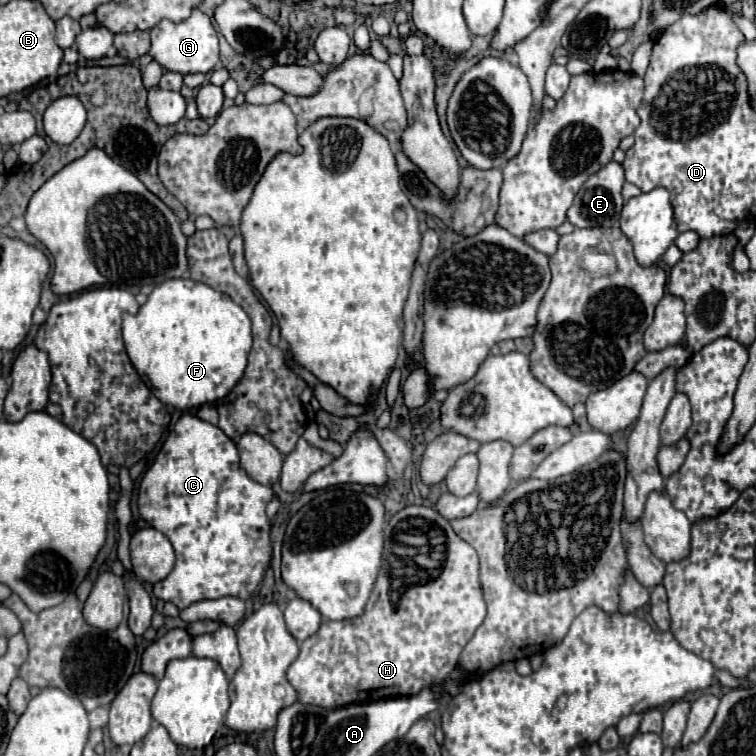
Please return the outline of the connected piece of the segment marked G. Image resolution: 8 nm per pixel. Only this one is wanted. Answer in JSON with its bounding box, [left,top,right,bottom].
[149,8,219,74]

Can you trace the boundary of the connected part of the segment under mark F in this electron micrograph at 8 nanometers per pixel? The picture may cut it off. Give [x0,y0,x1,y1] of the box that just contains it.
[123,278,251,410]

